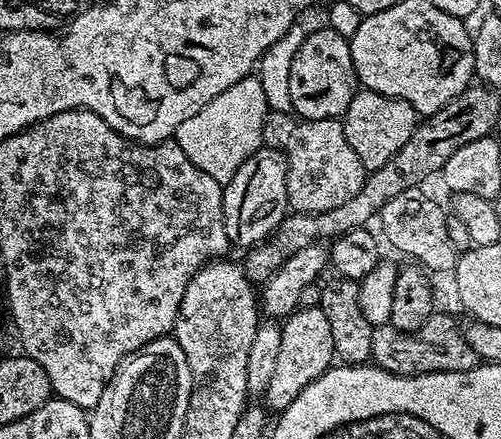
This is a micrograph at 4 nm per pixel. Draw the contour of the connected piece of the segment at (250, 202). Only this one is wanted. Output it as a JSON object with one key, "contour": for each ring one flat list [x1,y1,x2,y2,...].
{"contour":[[282,148,258,149,241,167,237,175,226,182,223,191,225,235,232,246,250,247,266,241,279,228,289,212,287,204,287,159]]}

